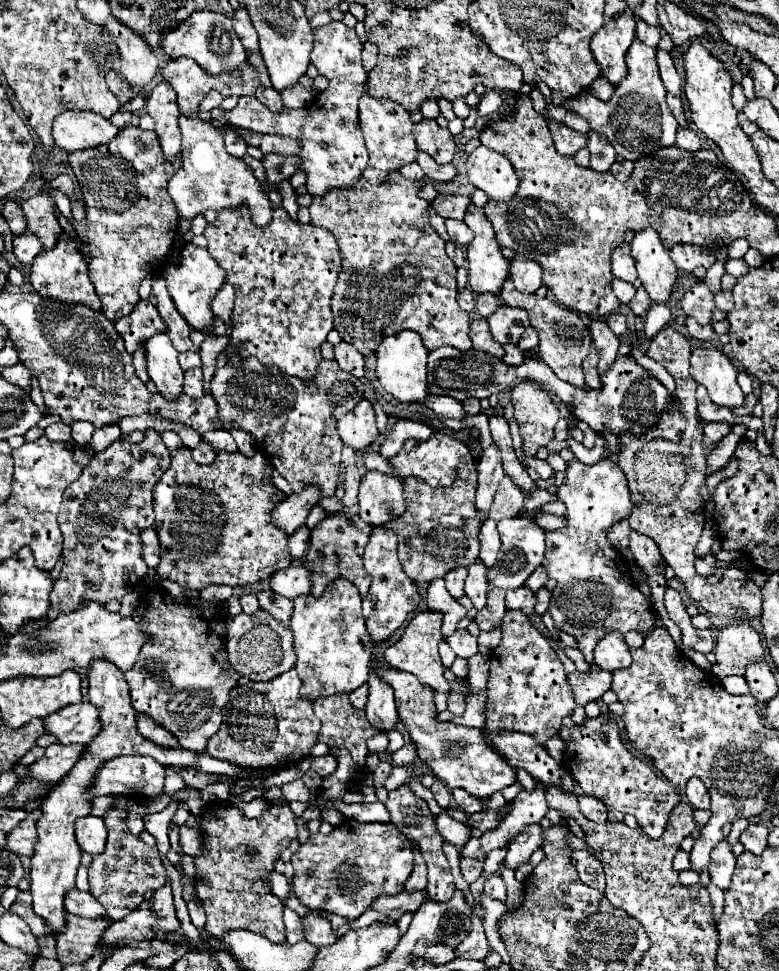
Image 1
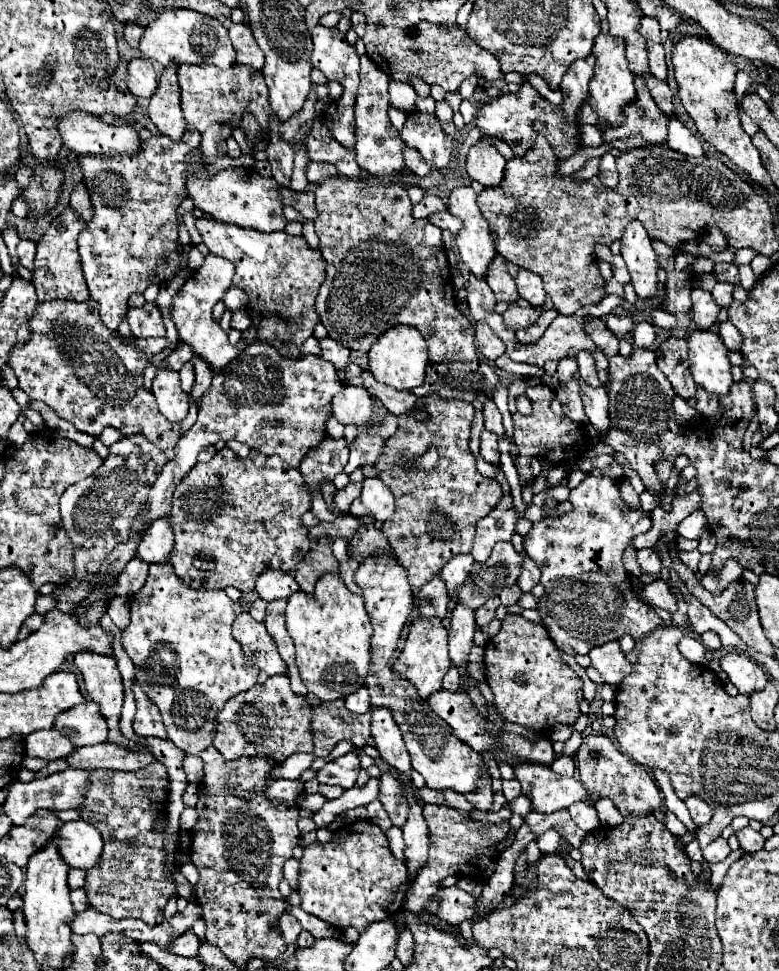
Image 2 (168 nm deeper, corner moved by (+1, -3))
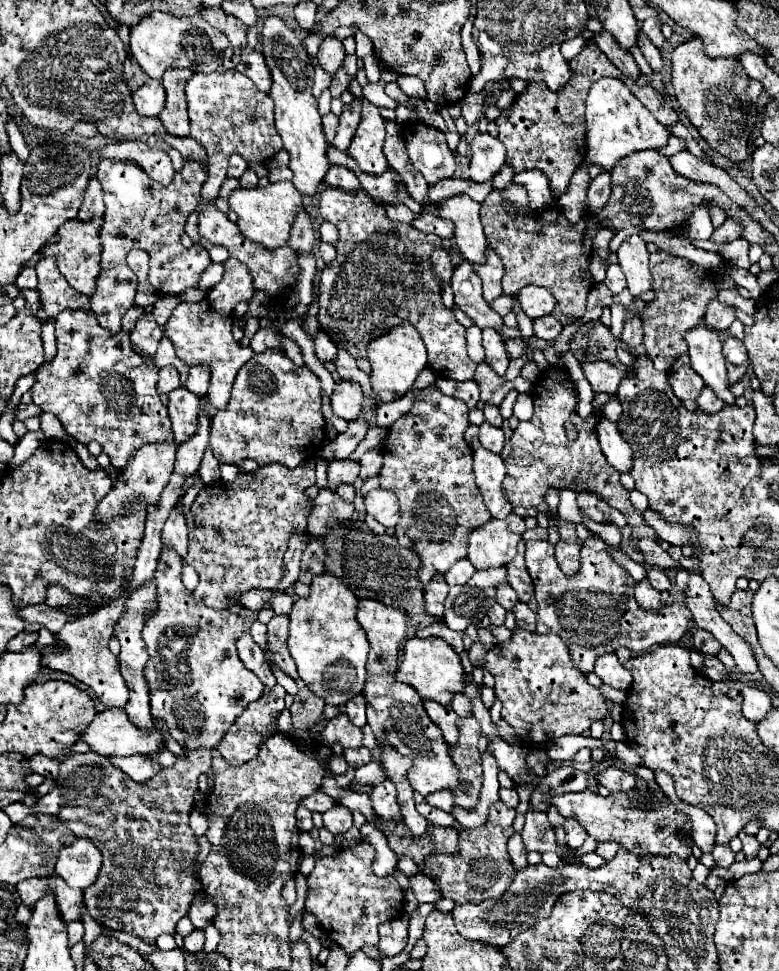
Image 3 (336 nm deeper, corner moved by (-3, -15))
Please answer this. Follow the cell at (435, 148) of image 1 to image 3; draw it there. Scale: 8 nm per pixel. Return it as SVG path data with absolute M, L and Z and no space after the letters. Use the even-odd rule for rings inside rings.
M406 121L402 125L402 139L410 165L424 175L430 187L456 175L454 151L448 147L442 131L422 121Z

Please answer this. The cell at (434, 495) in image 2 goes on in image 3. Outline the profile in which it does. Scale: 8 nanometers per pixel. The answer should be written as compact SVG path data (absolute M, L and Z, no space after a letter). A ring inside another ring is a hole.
M436 387L422 389L412 409L390 427L382 445L384 465L380 471L380 487L394 491L402 509L396 539L420 557L424 585L432 575L446 573L452 563L464 559L468 535L492 519L474 481L472 449L464 441L464 431L470 425L468 407L456 397L440 395L436 399L436 391Z

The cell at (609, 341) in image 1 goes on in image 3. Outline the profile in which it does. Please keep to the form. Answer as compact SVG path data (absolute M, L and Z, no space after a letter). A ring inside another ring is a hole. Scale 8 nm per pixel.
M600 321L584 323L570 341L570 351L580 363L608 361L618 363L616 357L616 337Z

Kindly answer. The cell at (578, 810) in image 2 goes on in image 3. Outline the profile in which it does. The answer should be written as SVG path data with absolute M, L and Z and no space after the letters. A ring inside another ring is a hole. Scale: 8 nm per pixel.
M566 819L564 831L566 831L566 845L570 849L578 849L584 843L584 839L588 837L586 831L580 827L580 823L576 823L576 819Z

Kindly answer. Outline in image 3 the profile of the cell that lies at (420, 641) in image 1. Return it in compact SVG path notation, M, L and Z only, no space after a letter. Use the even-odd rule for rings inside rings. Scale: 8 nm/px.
M440 637L408 639L404 645L402 663L396 671L396 681L412 685L422 699L432 699L438 701L440 705L450 705L456 693L464 693L464 685L466 685L460 655L454 653L454 649Z

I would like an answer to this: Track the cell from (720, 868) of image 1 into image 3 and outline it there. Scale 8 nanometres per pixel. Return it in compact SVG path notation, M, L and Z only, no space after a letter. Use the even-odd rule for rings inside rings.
M714 845L712 855L714 855L718 867L730 867L734 863L734 853L732 853L730 845Z

